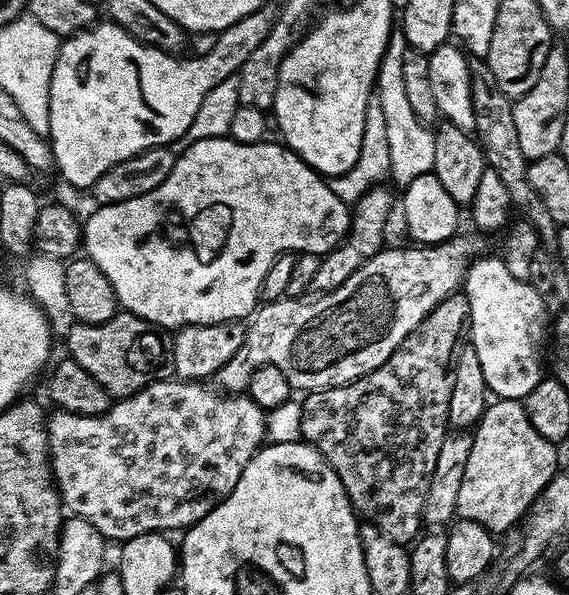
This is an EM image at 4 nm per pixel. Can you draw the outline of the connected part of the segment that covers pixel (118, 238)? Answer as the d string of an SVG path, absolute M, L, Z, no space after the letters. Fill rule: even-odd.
M228 136L200 139L175 157L172 172L168 176L168 180L164 180L164 184L160 184L160 188L152 188L152 192L148 192L144 196L136 196L132 200L124 200L120 204L98 206L95 209L95 214L87 222L85 219L85 257L91 258L96 264L96 268L100 268L100 272L104 272L104 276L108 276L112 288L116 288L118 304L123 311L140 316L154 326L161 326L170 332L177 331L180 326L203 326L204 324L246 320L259 305L262 281L264 276L268 276L268 268L272 268L278 255L305 252L324 256L346 237L346 232L350 228L351 207L337 198L336 192L332 192L329 181L317 170L313 170L299 154L277 141L275 141L276 143L270 141L240 144Z

